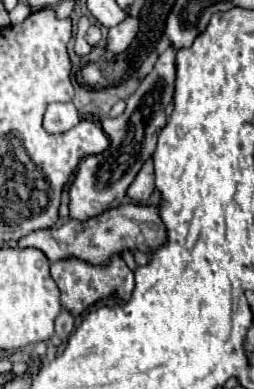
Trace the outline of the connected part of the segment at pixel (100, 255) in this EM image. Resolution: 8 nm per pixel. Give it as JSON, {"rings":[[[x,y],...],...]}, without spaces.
{"rings":[[[122,204],[118,208],[106,210],[94,218],[88,220],[70,220],[64,226],[48,228],[48,230],[36,230],[24,238],[18,240],[18,248],[38,248],[46,254],[50,262],[56,262],[60,258],[82,258],[90,264],[106,264],[110,256],[120,254],[122,250],[142,250],[146,254],[154,252],[158,246],[166,242],[166,228],[160,220],[158,208],[154,206],[142,206],[142,204]]]}

